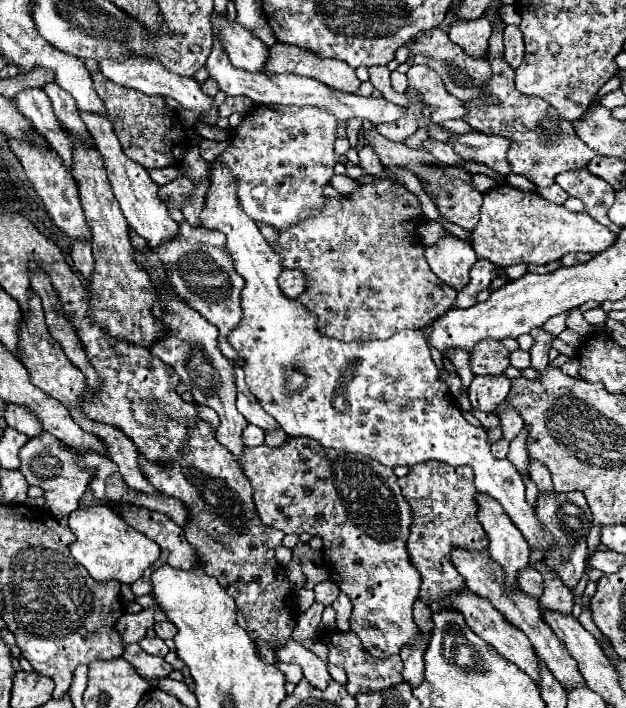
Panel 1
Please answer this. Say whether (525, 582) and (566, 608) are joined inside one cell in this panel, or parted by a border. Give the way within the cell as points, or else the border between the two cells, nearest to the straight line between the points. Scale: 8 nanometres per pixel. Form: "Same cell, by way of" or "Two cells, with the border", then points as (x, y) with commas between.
Two cells, with the border (534, 566), (542, 574), (544, 581), (544, 591), (540, 599), (538, 599)

